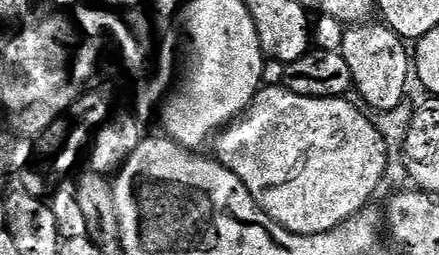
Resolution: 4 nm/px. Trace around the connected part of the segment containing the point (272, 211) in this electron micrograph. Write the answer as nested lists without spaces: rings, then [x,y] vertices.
[[[261,88],[252,101],[252,106],[250,106],[248,112],[237,117],[227,129],[223,130],[215,138],[215,160],[226,166],[230,171],[234,171],[234,175],[238,175],[238,179],[242,179],[242,183],[248,188],[250,195],[256,200],[260,210],[286,231],[306,235],[307,237],[313,237],[319,233],[328,233],[334,227],[341,225],[342,222],[355,217],[361,209],[365,208],[373,200],[375,187],[378,186],[379,180],[382,179],[387,167],[387,145],[380,134],[380,130],[376,129],[370,118],[359,113],[357,106],[353,102],[350,102],[351,100],[343,97],[303,97],[302,95],[294,95],[294,91],[286,88]]]

